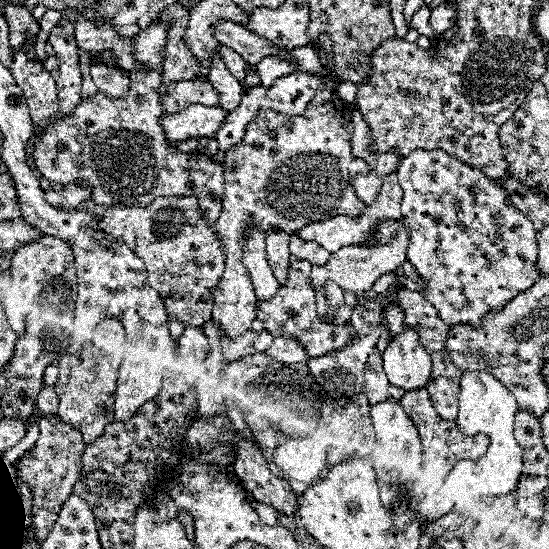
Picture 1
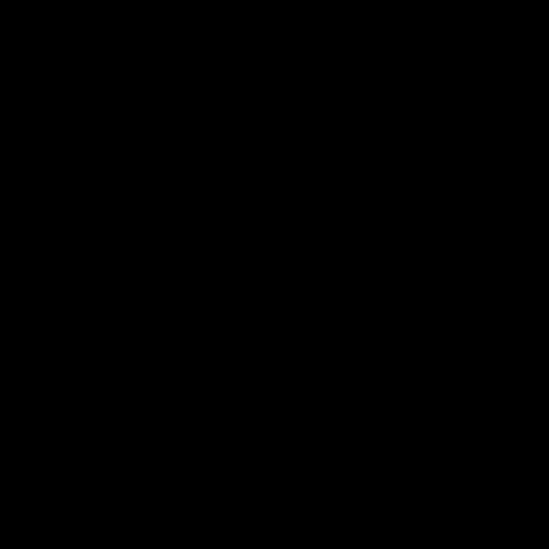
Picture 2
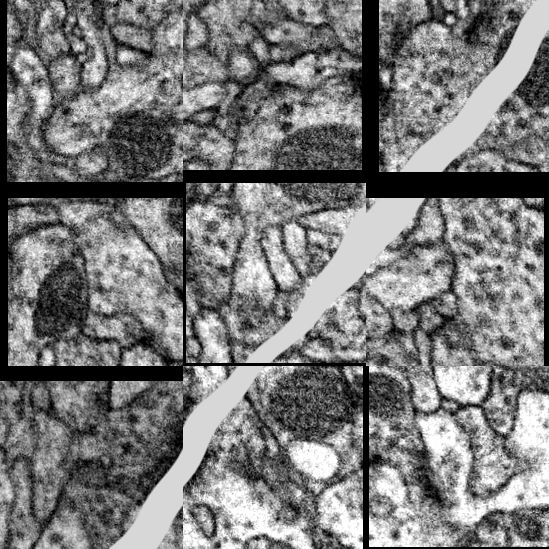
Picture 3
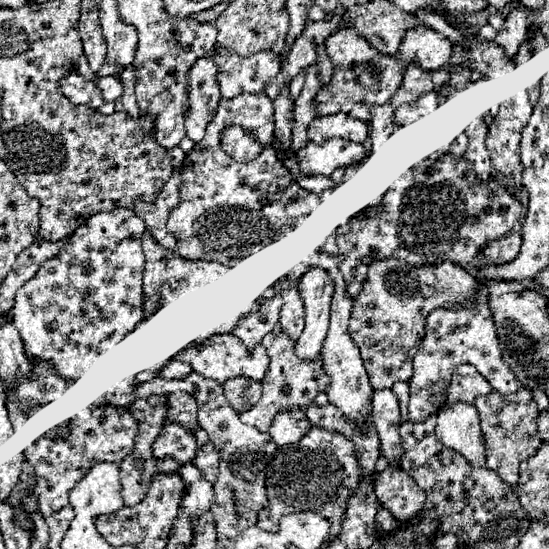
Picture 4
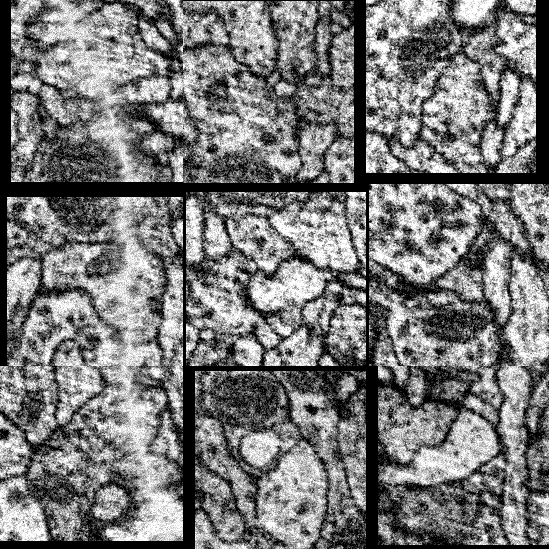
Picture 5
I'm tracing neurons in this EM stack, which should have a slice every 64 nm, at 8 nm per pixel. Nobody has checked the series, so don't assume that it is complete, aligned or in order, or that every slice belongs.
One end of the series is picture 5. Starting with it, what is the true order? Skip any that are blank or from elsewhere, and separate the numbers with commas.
5, 4, 1, 3

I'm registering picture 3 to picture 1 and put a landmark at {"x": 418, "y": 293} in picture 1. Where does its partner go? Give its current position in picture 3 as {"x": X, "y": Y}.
{"x": 465, "y": 326}

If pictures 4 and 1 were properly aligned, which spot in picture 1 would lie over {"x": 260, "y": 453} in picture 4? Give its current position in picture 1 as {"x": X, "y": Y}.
{"x": 325, "y": 375}

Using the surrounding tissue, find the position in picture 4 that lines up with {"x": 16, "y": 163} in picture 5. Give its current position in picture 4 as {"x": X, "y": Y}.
{"x": 493, "y": 196}

